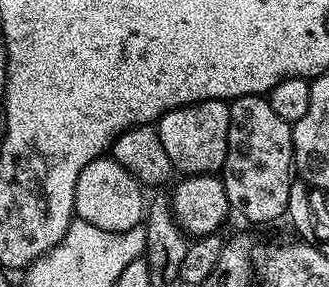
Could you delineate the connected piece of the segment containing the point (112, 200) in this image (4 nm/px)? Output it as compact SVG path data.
M104 154L81 170L81 178L77 178L73 212L78 219L89 222L89 226L101 226L101 230L106 232L124 232L144 223L143 192L144 185L136 181L132 172L125 170L125 166L119 165L110 155Z

